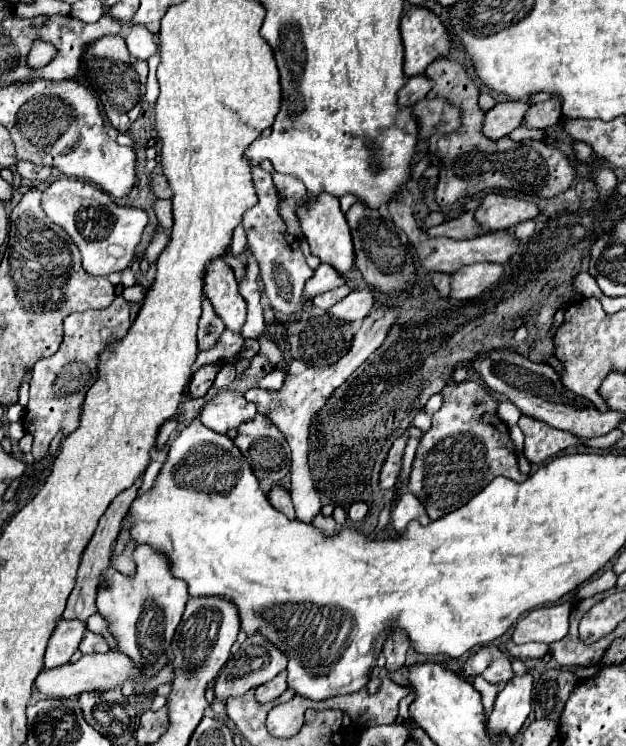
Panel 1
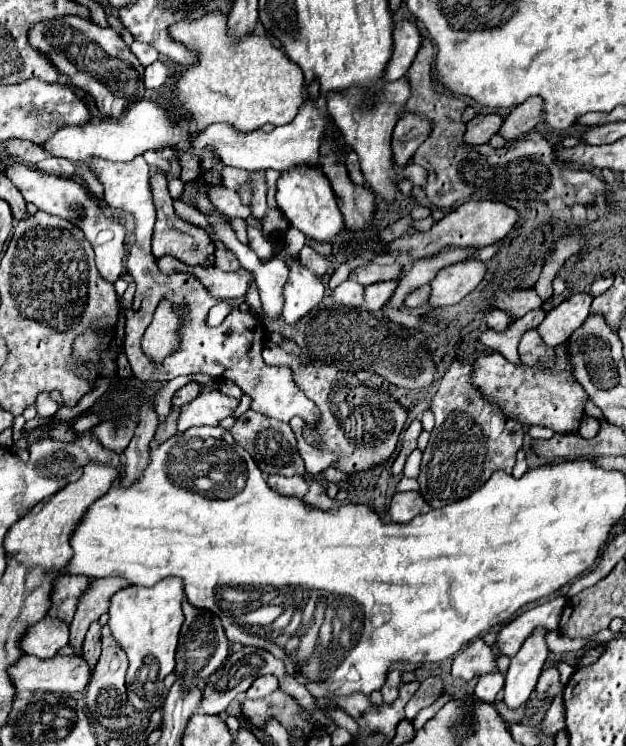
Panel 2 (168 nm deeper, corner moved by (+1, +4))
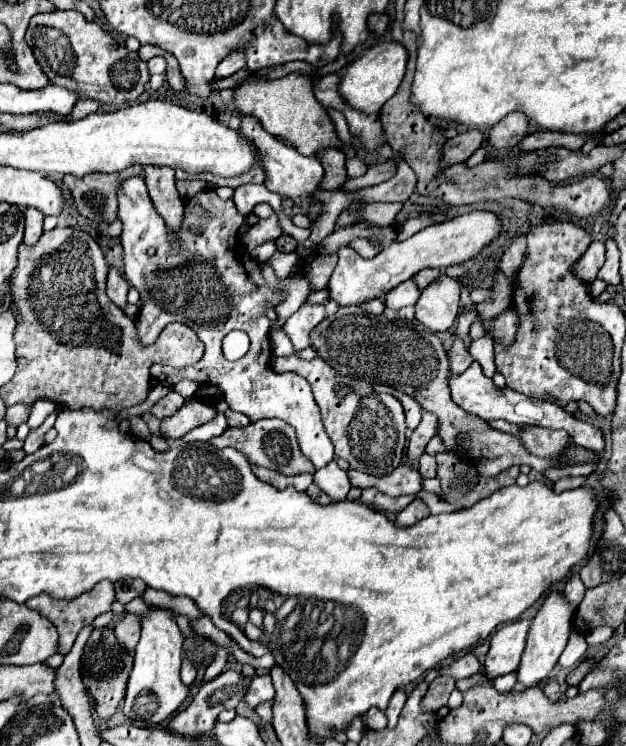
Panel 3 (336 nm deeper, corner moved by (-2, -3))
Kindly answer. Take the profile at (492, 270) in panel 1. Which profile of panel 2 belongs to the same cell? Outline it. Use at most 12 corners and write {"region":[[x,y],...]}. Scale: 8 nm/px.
{"region":[[474,259],[440,269],[428,305],[456,305],[484,279]]}

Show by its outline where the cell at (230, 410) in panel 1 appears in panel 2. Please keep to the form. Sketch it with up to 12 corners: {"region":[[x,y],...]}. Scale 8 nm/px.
{"region":[[204,391],[182,409],[176,429],[218,425],[238,401]]}

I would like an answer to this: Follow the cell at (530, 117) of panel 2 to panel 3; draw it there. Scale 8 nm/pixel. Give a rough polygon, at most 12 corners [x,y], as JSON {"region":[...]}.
{"region":[[511,112],[489,132],[497,148],[517,146],[529,130],[523,112]]}

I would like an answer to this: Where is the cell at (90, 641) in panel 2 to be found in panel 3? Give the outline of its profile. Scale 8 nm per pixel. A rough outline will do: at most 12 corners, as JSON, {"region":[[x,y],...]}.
{"region":[[93,630],[81,676],[103,722],[125,696],[133,654]]}

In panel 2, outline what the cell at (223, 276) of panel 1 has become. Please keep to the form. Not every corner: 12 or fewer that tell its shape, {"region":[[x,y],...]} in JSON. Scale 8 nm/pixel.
{"region":[[162,171],[150,177],[158,213],[152,253],[214,265],[202,227],[176,215]]}

